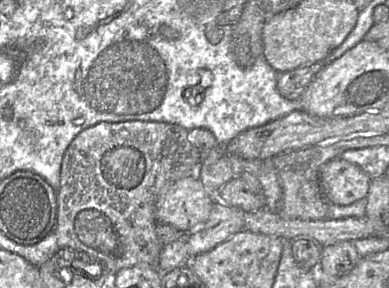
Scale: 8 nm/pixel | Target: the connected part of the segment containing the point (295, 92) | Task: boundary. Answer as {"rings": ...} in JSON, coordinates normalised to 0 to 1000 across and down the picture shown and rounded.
{"rings":[[[815,215],[740,250],[717,253],[712,267],[717,323],[740,347],[766,347],[833,229],[828,215]]]}

